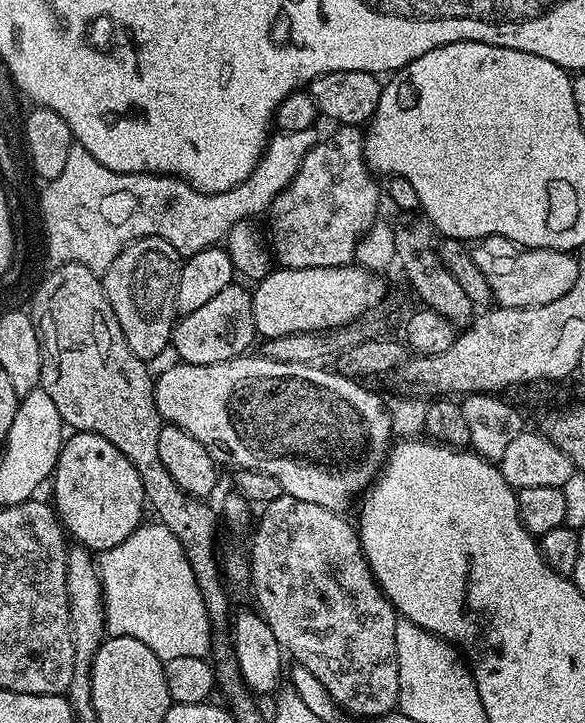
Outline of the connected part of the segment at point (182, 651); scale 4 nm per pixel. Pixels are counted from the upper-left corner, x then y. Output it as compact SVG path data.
M159 522L141 523L130 538L99 553L104 587L104 626L108 636L138 638L159 660L207 657L212 651L212 618L198 590L182 542Z

